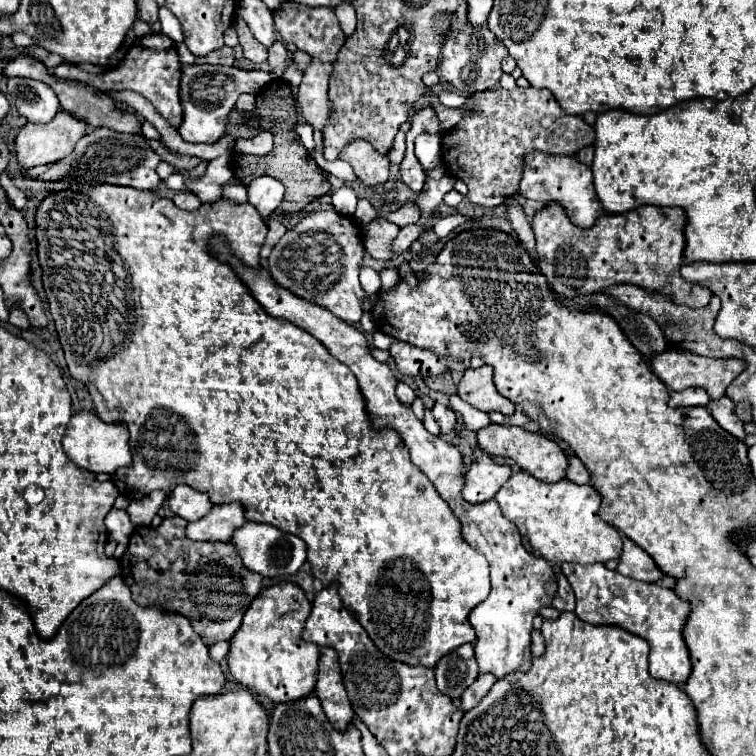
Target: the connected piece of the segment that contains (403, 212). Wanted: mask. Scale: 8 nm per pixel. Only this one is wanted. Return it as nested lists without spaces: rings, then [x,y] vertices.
[[[401,208],[401,210],[397,210],[397,212],[385,214],[385,218],[391,220],[393,224],[397,224],[399,228],[403,228],[403,226],[407,226],[407,224],[413,224],[413,222],[417,220],[417,216],[419,216],[419,212],[417,212],[415,208]]]

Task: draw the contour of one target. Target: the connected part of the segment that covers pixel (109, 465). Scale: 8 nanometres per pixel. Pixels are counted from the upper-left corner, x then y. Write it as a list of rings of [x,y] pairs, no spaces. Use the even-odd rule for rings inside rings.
[[[81,410],[77,412],[63,436],[63,450],[65,454],[83,470],[89,472],[105,472],[113,474],[117,468],[131,466],[131,450],[129,450],[129,434],[125,424],[103,424],[95,412]]]

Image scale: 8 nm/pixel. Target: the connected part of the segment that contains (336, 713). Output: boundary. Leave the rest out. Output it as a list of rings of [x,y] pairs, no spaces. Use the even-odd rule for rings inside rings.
[[[323,648],[319,658],[319,678],[315,686],[315,696],[321,700],[327,720],[337,730],[345,730],[353,720],[353,710],[347,692],[341,682],[341,670],[337,662],[337,652],[333,648]]]

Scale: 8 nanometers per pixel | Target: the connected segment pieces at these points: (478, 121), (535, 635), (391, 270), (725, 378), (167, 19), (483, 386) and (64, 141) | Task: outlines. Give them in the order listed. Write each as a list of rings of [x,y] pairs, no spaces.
[[[493,86],[491,90],[477,92],[467,98],[461,122],[443,136],[441,150],[443,150],[445,172],[467,184],[469,202],[483,208],[495,208],[495,206],[501,206],[505,198],[519,194],[519,182],[521,182],[521,174],[525,166],[525,156],[529,152],[539,150],[545,154],[575,156],[581,148],[591,146],[593,142],[595,142],[595,130],[581,116],[567,116],[565,112],[561,112],[561,106],[557,104],[557,100],[553,98],[549,90],[537,90],[531,86],[505,90],[501,86]]]
[[[534,629],[531,633],[531,656],[537,658],[543,654],[543,650],[545,650],[545,642],[543,642],[541,631]]]
[[[385,266],[385,268],[379,272],[379,276],[381,276],[381,282],[383,282],[383,288],[385,288],[385,290],[389,290],[389,288],[399,280],[399,272],[397,272],[395,266]]]
[[[669,348],[665,352],[661,352],[657,356],[657,360],[653,358],[651,362],[653,372],[661,378],[661,382],[665,386],[669,386],[671,390],[685,390],[689,386],[699,386],[705,388],[711,400],[719,400],[725,396],[725,388],[745,370],[745,362],[737,360],[737,358],[703,358],[691,352],[685,352],[681,348]]]
[[[161,6],[159,8],[159,22],[161,22],[161,26],[163,26],[163,34],[167,34],[171,40],[175,40],[177,44],[181,44],[183,42],[183,34],[181,34],[181,26],[179,26],[179,20],[165,8],[165,6]]]
[[[481,366],[477,370],[467,368],[457,386],[457,392],[461,400],[483,412],[497,410],[505,416],[511,416],[515,412],[515,404],[497,392],[493,384],[493,368],[489,366]]]
[[[57,112],[53,122],[49,122],[49,124],[25,124],[15,138],[17,164],[23,170],[29,170],[29,168],[35,168],[35,166],[43,166],[43,164],[63,160],[65,156],[69,156],[73,152],[75,142],[85,134],[87,134],[87,124],[73,118],[67,112]]]

